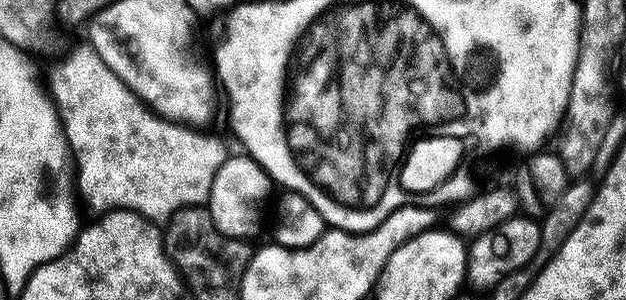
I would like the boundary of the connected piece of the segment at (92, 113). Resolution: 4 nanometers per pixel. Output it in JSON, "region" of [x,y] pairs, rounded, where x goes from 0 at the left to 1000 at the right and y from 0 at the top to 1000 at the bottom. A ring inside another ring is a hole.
{"region":[[[133,150],[85,227],[83,287],[80,273],[80,323],[96,373],[96,413],[115,497],[121,630],[133,683],[152,707],[211,700],[251,747],[267,743],[294,687],[326,687],[348,560],[367,523],[366,503],[358,503],[348,463],[331,460],[326,440],[256,390],[169,227],[145,150]]]}

